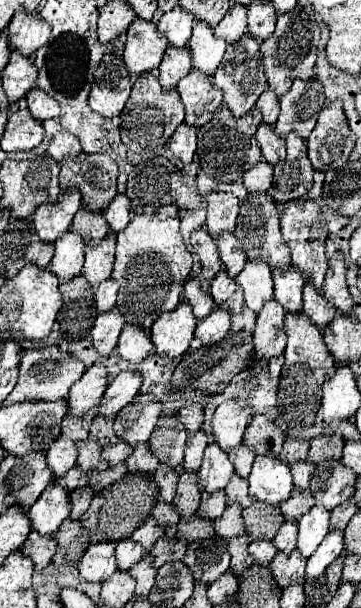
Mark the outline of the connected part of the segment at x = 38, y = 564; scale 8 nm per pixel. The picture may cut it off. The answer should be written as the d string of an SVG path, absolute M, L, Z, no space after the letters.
M33 530L29 534L29 538L25 540L25 544L21 546L21 554L33 560L35 570L41 570L45 566L49 566L53 554L55 554L55 540L53 536L37 536L37 532Z

